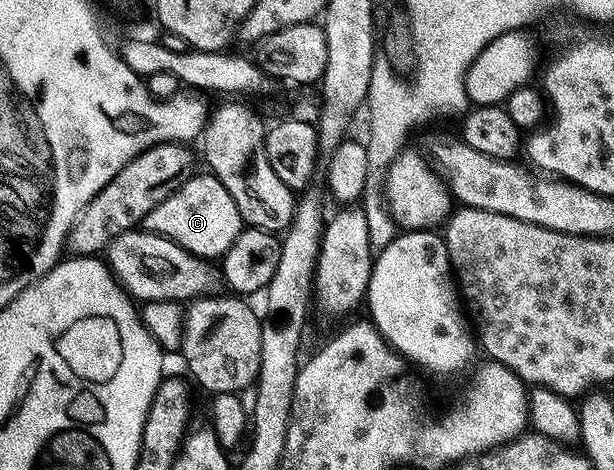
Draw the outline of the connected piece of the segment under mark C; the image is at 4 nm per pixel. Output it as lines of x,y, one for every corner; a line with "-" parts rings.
200,173
190,177
175,192
167,195
167,199
163,199
163,203
159,203
155,211
145,216
143,225
148,232
171,239
197,257
221,259
241,234
243,222
239,207
235,207
235,199
231,199
227,187
223,187
223,183
219,183
219,179
212,173

